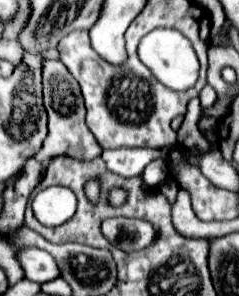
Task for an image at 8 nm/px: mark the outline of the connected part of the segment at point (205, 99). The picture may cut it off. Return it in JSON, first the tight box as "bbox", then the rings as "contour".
{"bbox":[199,85,217,108],"contour":[[[206,85],[199,94],[201,108],[211,107],[217,100],[217,93],[211,86]]]}

